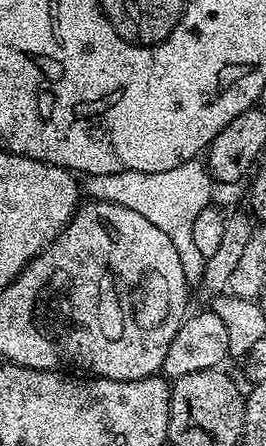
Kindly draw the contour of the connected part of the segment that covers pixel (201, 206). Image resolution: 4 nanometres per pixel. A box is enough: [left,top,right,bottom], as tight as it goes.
[82,159,214,282]

